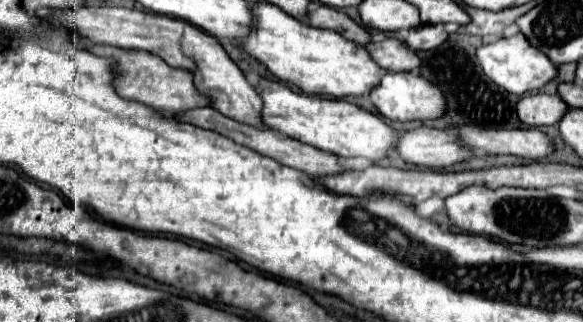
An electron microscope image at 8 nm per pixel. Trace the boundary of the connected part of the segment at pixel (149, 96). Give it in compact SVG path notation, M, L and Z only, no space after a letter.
M98 45L92 47L92 53L108 55L118 61L118 79L114 81L114 87L120 93L120 97L124 97L124 99L134 99L134 101L146 103L152 109L168 111L172 115L174 113L182 115L190 109L210 105L210 99L196 89L194 75L190 71L174 69L174 67L166 65L166 61L162 61L154 53L134 51L134 49L118 49L118 47L98 47Z

